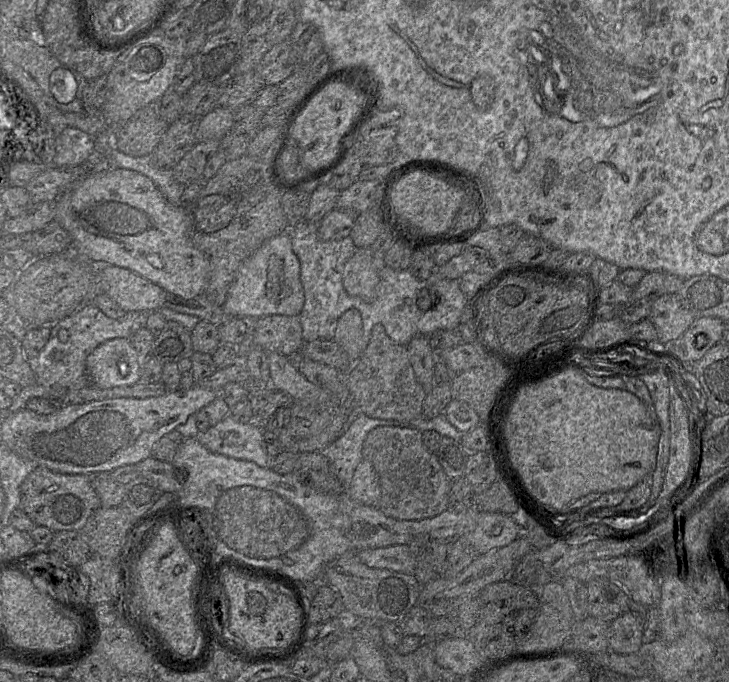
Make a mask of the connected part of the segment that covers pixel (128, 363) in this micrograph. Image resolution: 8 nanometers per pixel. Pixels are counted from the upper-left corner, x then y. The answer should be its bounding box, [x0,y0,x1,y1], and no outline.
[85,338,142,389]

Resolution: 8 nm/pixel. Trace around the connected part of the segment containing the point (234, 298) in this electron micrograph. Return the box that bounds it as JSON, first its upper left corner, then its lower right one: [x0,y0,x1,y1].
[222,232,303,320]

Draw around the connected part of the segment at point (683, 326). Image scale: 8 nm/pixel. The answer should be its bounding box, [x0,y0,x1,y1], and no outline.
[649,294,697,343]

